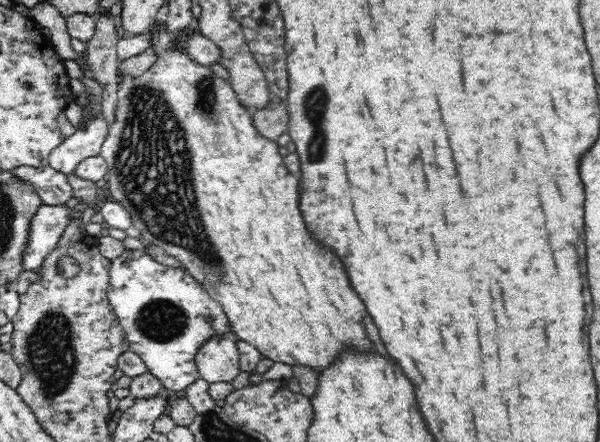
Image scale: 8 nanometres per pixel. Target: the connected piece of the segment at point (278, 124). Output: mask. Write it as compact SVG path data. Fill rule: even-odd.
M286 101L280 103L268 102L263 108L252 110L252 122L256 130L266 139L277 142L283 133L288 132L289 115Z

